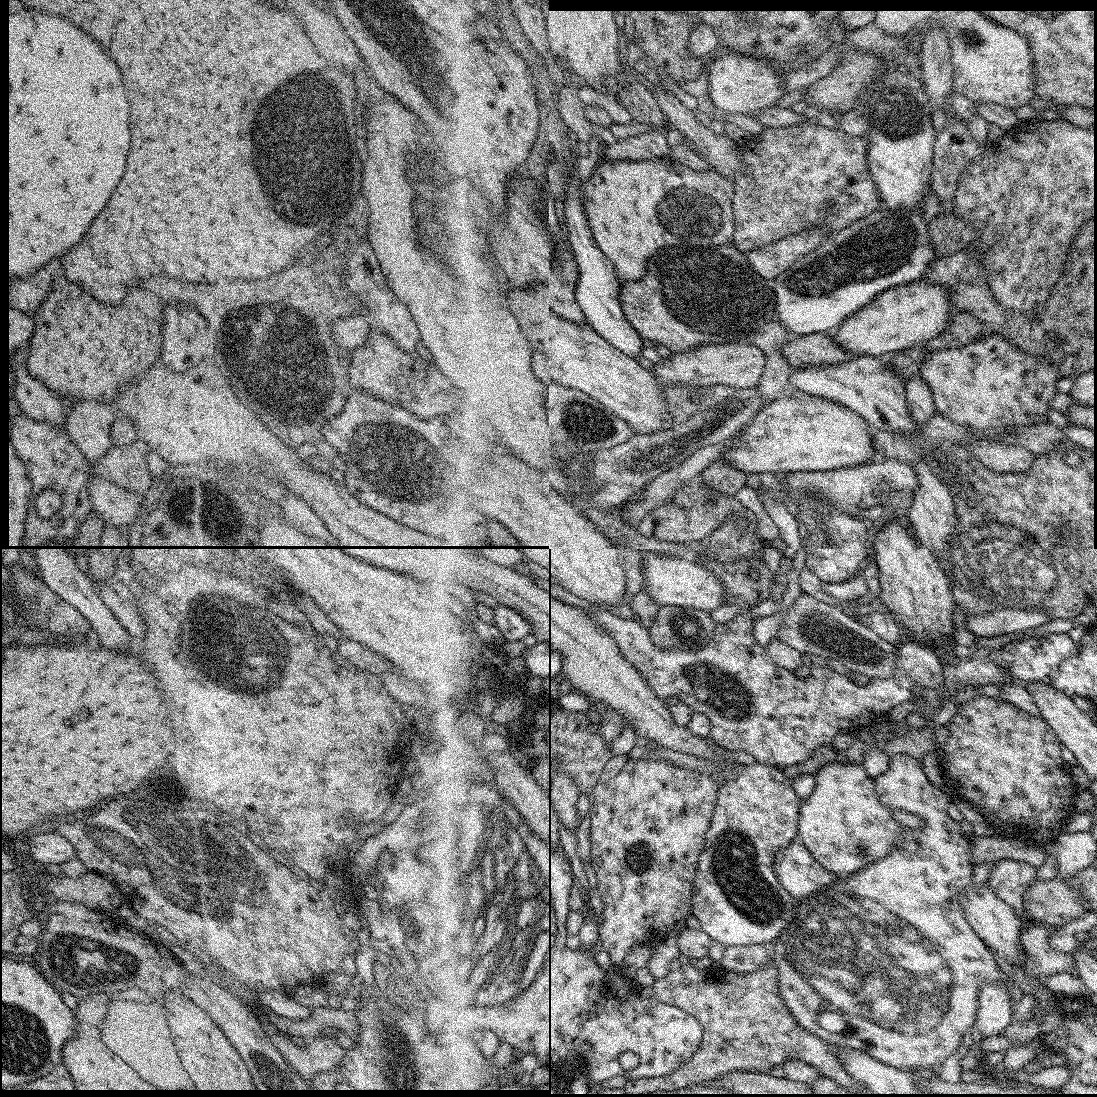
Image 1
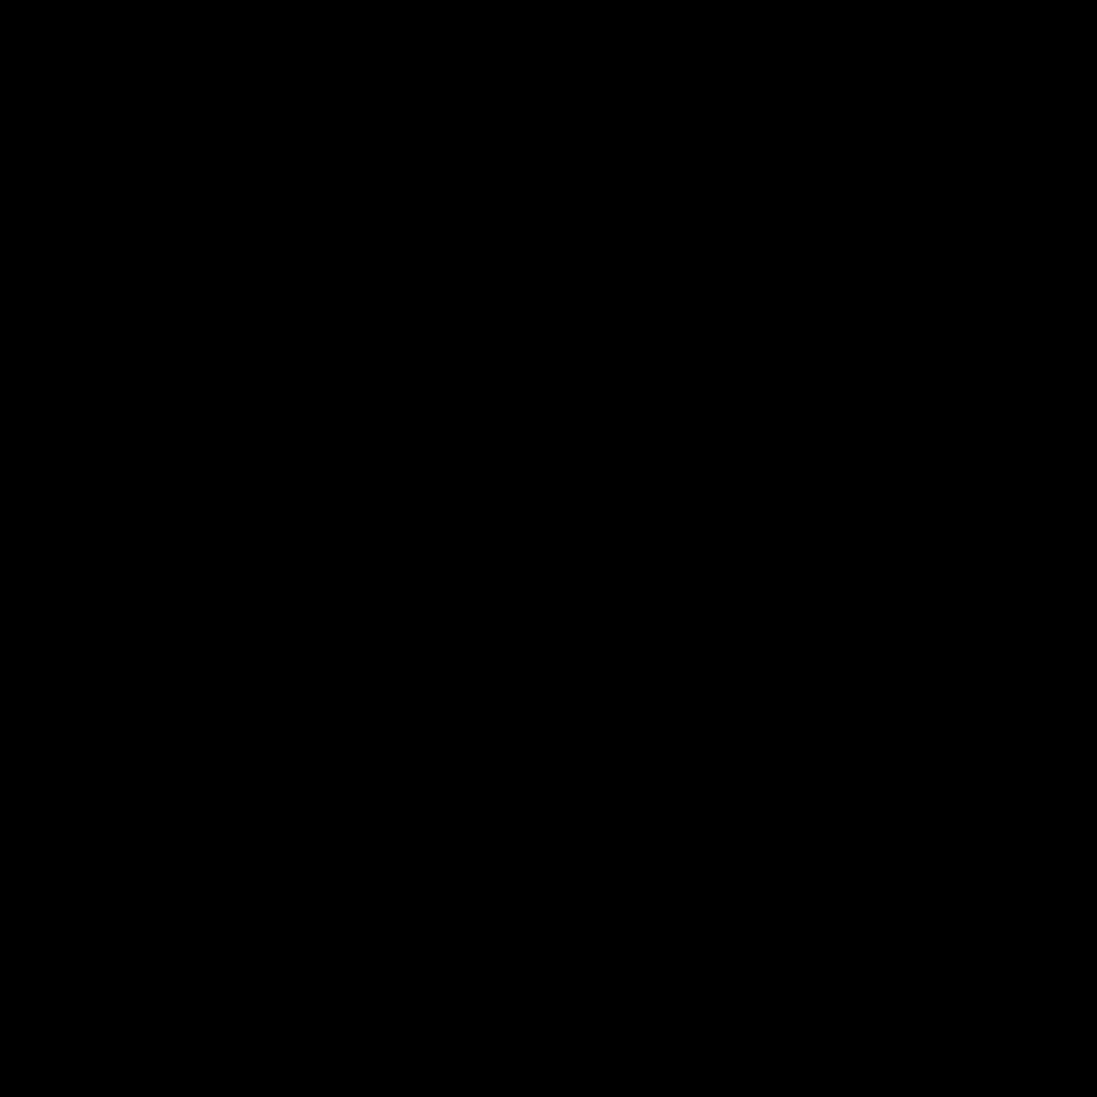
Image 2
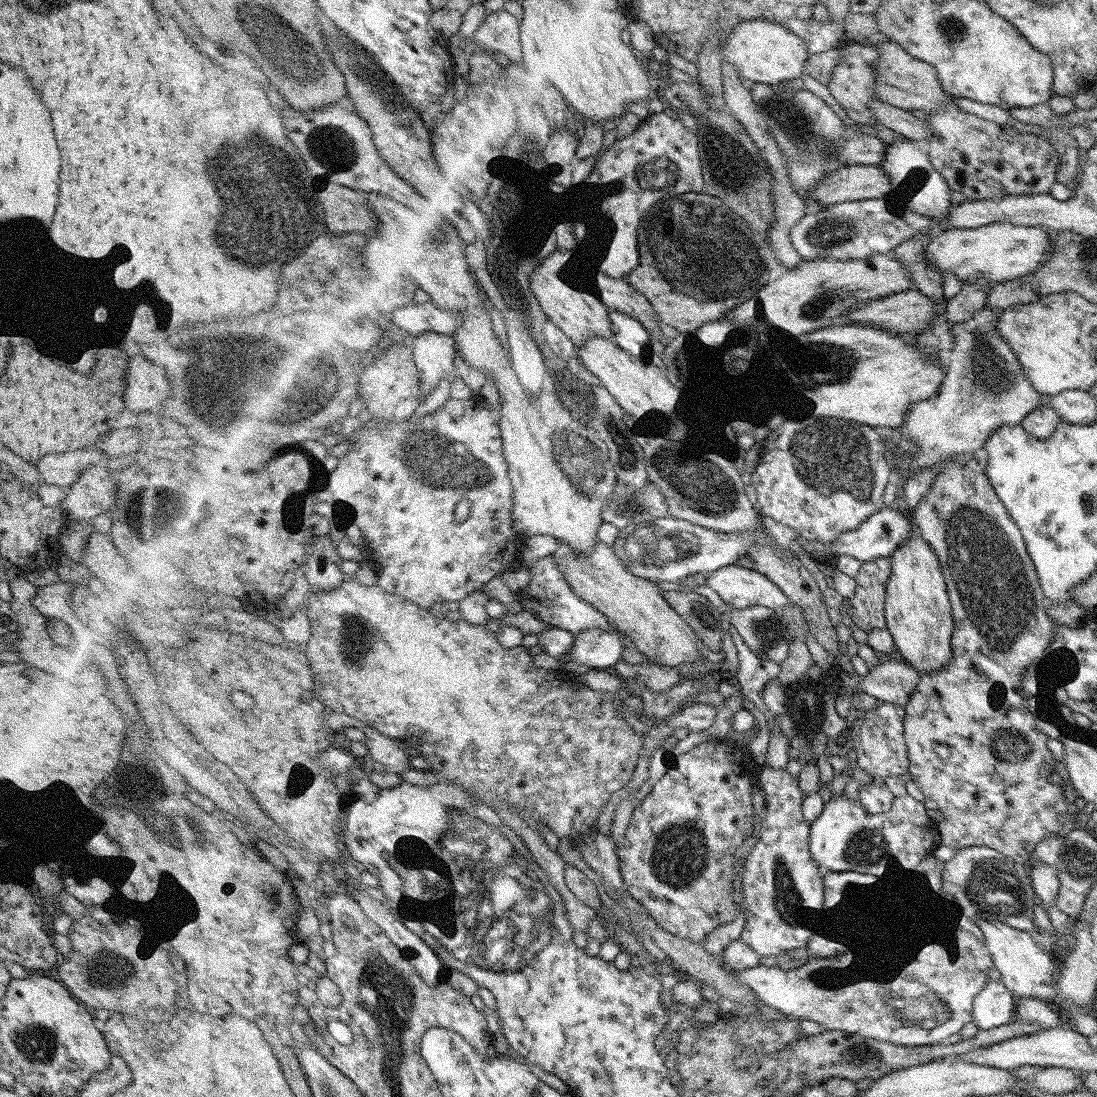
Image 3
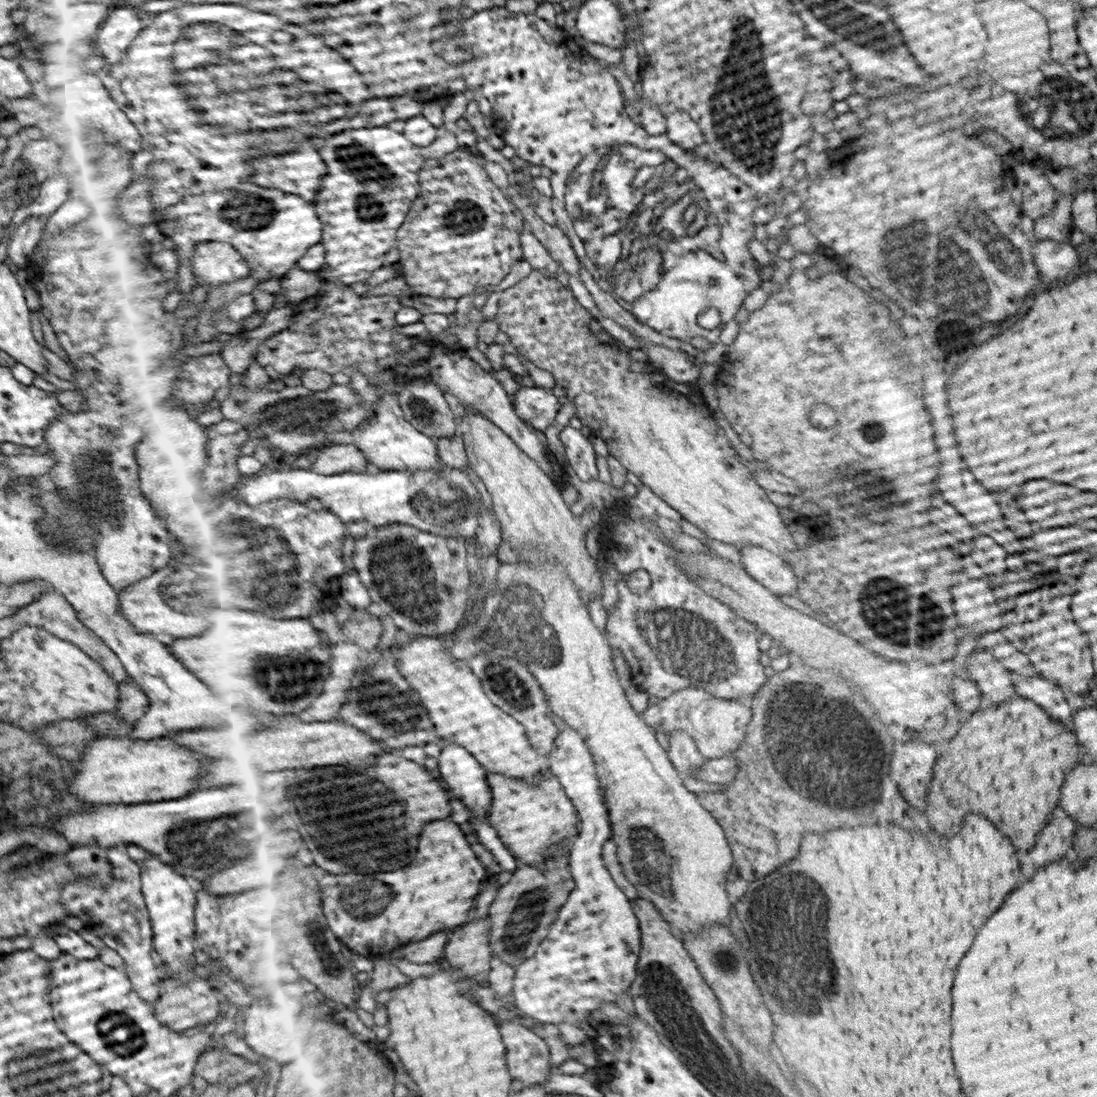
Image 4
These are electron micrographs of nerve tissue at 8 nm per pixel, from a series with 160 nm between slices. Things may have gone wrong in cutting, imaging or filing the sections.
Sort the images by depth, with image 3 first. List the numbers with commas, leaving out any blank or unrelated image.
3, 4, 1

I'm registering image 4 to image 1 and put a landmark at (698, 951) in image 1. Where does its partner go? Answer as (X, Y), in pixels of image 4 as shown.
(428, 124)

